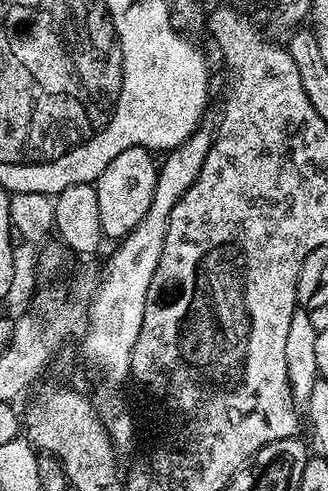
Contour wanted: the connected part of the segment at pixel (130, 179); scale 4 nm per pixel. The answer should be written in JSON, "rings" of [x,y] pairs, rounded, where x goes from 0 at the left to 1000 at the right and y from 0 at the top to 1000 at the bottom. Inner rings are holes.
{"rings":[[[396,299],[357,316],[311,348],[311,356],[287,371],[293,395],[299,397],[299,446],[305,448],[305,470],[320,485],[354,483],[375,487],[457,430],[457,413],[470,405],[470,381],[476,379],[476,354],[482,350],[482,328],[454,305],[433,299]]]}

